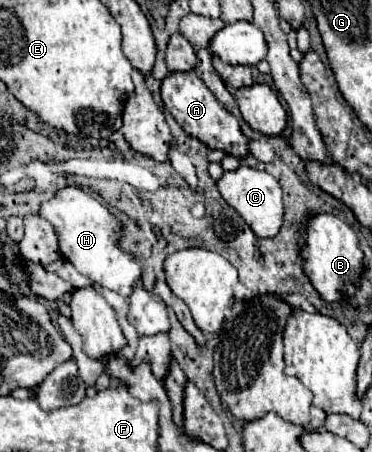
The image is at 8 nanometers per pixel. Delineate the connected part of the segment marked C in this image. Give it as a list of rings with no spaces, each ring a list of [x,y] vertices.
[[[239,165],[235,171],[223,171],[221,179],[217,181],[217,189],[221,197],[249,223],[249,227],[255,231],[257,237],[275,237],[279,233],[279,227],[283,223],[283,193],[279,183],[265,171],[251,169],[245,165]]]

